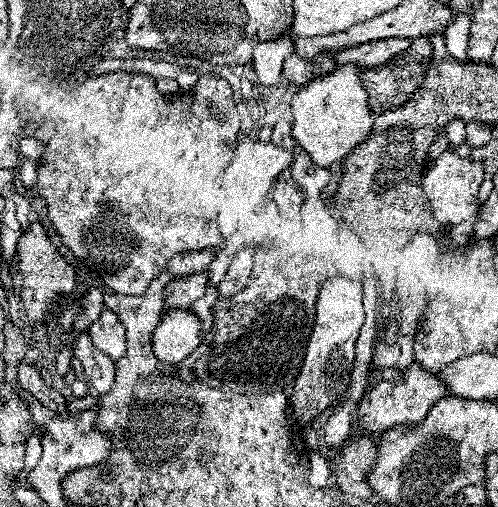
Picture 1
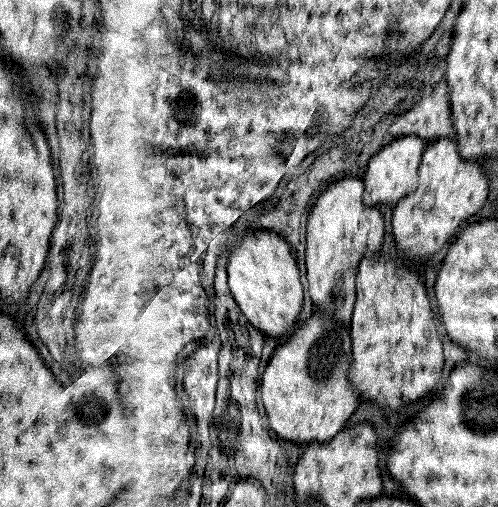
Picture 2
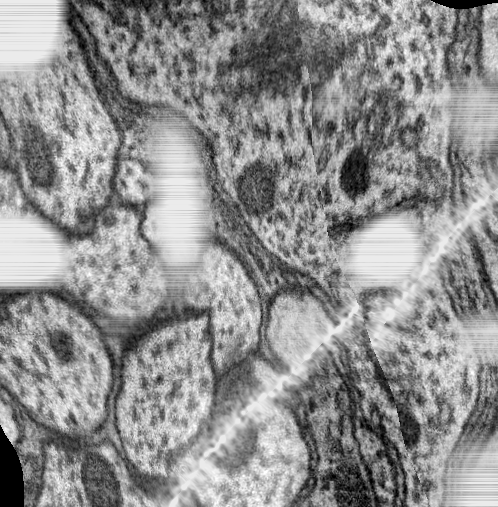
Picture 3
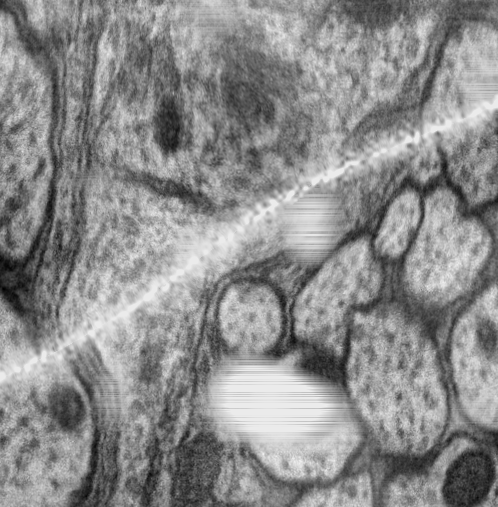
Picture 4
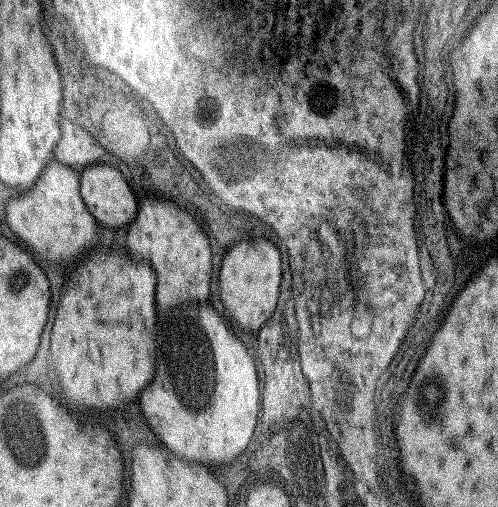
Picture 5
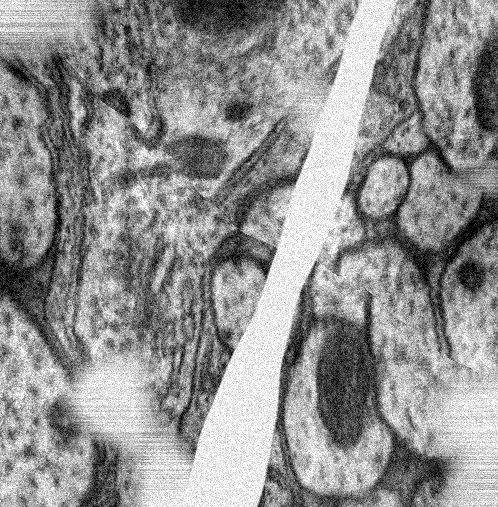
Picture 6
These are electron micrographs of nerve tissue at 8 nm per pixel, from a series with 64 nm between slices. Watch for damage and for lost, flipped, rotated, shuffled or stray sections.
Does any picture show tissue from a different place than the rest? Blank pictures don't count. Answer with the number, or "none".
1

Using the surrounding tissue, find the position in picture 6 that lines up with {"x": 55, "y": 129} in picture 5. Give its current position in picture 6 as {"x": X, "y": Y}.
{"x": 425, "y": 123}

